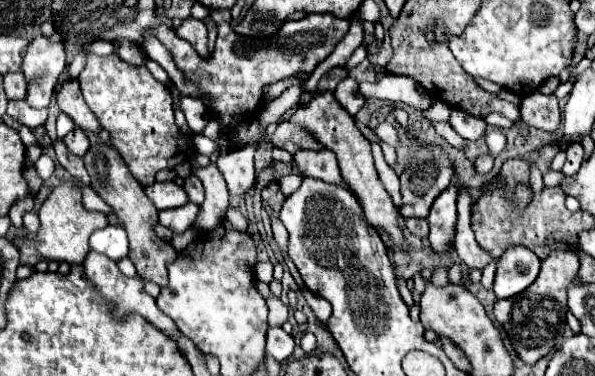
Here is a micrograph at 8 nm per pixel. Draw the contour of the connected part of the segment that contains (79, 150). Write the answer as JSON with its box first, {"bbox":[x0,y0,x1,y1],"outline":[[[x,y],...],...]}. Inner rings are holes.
{"bbox":[63,130,89,156],"outline":[[[73,130],[73,132],[69,132],[65,138],[63,138],[63,142],[67,144],[67,148],[73,152],[73,154],[77,154],[77,156],[85,156],[85,152],[89,150],[89,138],[85,136],[85,132],[83,130]]]}

